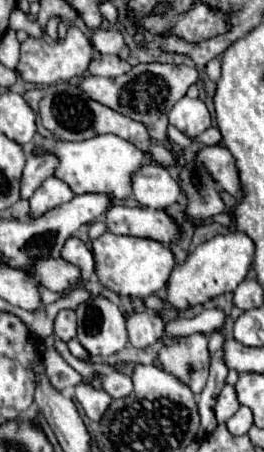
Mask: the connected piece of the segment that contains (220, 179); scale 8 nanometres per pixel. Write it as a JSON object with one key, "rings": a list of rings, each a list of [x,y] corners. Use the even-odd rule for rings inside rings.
{"rings":[[[221,145],[205,147],[197,155],[197,159],[201,163],[205,163],[205,167],[213,175],[213,179],[227,193],[231,193],[235,199],[243,199],[243,187],[241,187],[241,181],[239,181],[239,171],[237,171],[237,165],[235,165],[235,157],[229,153],[227,147],[221,147]]]}

